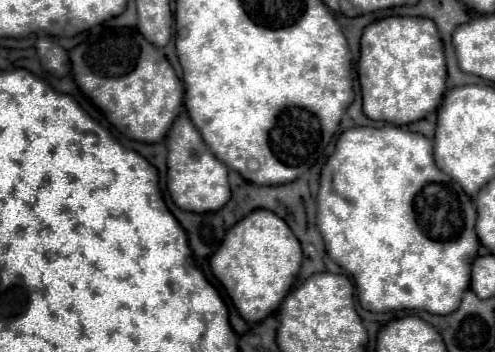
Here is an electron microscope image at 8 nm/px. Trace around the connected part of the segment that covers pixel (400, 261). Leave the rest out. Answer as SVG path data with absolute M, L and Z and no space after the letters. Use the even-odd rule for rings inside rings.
M385 124L380 128L372 126L360 126L360 128L348 128L340 134L336 142L336 150L326 160L326 164L320 170L320 186L318 186L318 232L324 238L324 246L328 256L342 266L354 280L358 302L364 310L370 312L392 312L392 310L428 310L432 314L450 314L454 308L458 308L462 294L468 290L470 284L470 262L478 254L478 236L474 232L476 224L476 210L472 206L470 196L466 192L460 192L460 186L450 180L438 166L434 164L434 140L426 138L422 134L412 132L406 126Z

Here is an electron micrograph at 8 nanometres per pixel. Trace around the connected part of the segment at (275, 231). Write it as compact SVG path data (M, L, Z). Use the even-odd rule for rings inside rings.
M258 208L234 224L210 258L212 274L224 284L234 306L248 322L276 312L302 264L302 248L288 224L272 210Z

